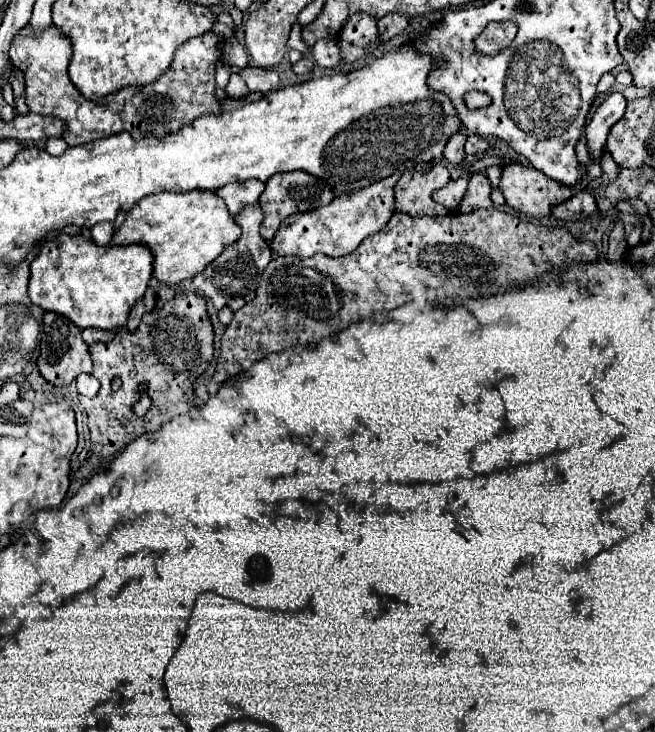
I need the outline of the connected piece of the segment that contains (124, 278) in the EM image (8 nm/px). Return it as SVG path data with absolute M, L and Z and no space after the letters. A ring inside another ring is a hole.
M56 235L46 241L38 253L38 257L30 265L30 283L28 295L34 305L40 305L44 311L54 311L68 317L80 329L98 327L98 329L114 329L122 327L128 321L128 313L136 301L144 297L148 281L152 277L152 253L144 245L108 245L100 247L82 235Z

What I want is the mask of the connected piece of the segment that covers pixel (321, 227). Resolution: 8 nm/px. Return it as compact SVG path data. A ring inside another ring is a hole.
M400 173L392 177L372 183L356 193L344 193L332 199L330 205L308 213L296 213L284 219L280 231L272 239L270 247L276 255L298 255L312 257L316 253L324 253L328 257L342 257L352 253L368 235L378 233L388 219L394 215L394 185L400 179ZM288 221L288 223L286 223Z

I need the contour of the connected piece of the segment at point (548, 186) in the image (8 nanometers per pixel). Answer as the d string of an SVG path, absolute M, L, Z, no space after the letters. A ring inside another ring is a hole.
M512 163L502 169L498 189L512 209L528 217L546 217L550 215L552 205L574 195L568 185L552 181L538 169L520 163Z

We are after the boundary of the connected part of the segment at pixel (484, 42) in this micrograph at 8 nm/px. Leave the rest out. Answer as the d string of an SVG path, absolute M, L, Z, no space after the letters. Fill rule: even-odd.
M500 21L500 23L490 23L484 31L482 31L482 35L476 39L476 49L480 51L480 53L486 53L486 55L490 55L490 53L498 53L498 51L502 51L502 49L506 49L510 43L512 43L512 39L516 37L516 23L514 21Z

